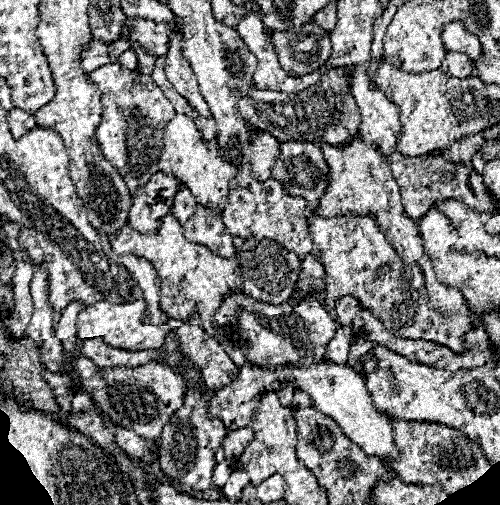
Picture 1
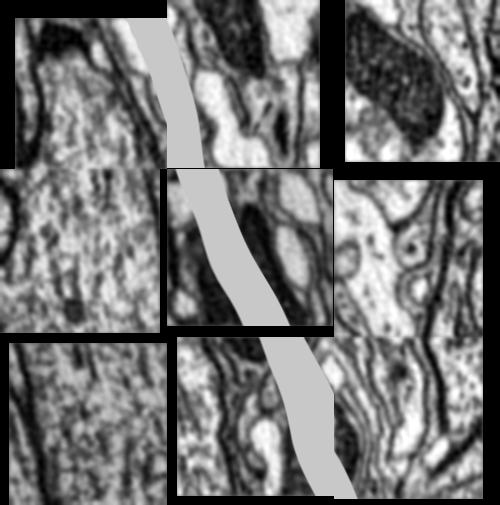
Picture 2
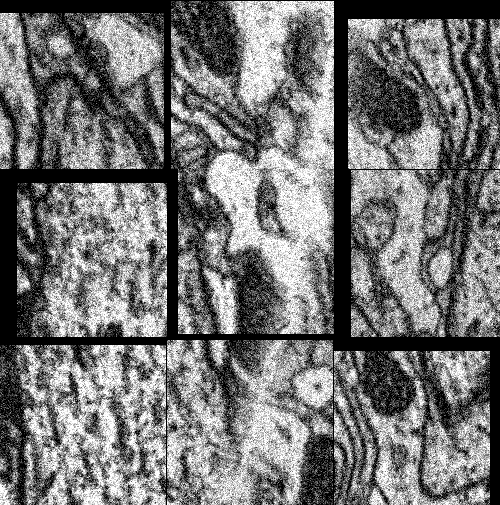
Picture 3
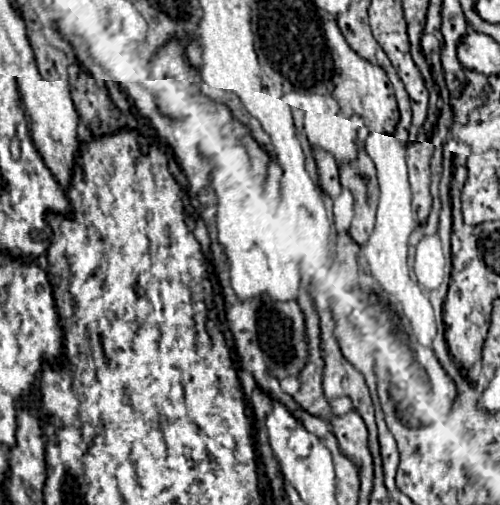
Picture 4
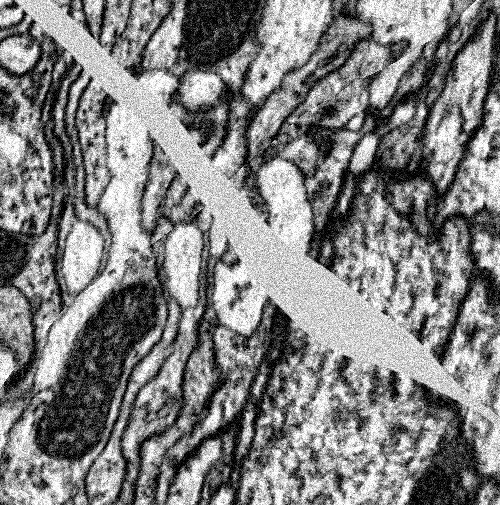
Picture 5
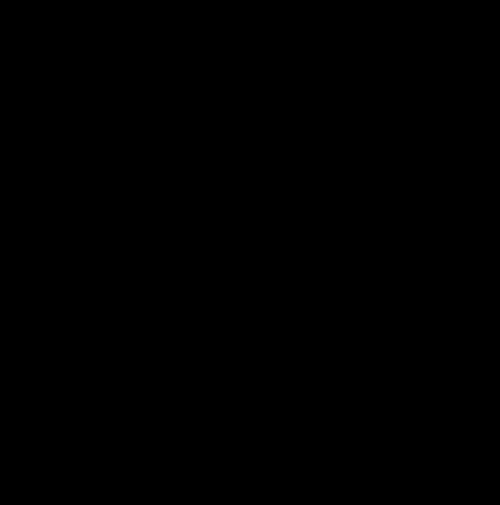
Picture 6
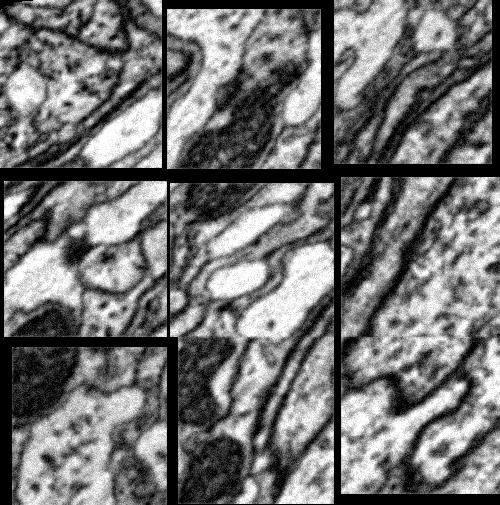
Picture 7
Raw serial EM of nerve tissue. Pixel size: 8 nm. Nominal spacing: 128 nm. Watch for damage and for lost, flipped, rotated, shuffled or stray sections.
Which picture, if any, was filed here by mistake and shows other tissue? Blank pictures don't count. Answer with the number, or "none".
1

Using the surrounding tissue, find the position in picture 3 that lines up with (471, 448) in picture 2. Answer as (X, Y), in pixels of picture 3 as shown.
(464, 465)

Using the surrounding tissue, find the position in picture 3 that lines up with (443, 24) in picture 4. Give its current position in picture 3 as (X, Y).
(478, 42)

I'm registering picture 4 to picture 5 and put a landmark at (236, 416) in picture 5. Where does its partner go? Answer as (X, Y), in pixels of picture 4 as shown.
(258, 402)

